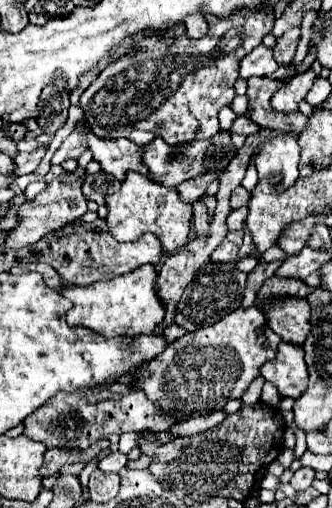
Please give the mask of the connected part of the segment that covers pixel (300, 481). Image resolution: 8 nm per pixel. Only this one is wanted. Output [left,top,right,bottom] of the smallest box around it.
[290,468,314,490]

